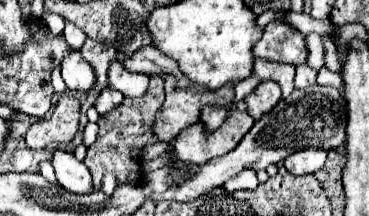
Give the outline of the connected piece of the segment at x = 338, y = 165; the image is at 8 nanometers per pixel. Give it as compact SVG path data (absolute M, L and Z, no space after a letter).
M331 150L331 152L327 152L325 166L319 172L315 172L315 176L321 180L329 198L345 198L343 196L343 184L341 184L341 170L343 170L345 160L347 158L341 152Z

